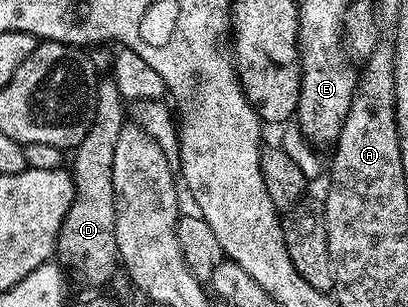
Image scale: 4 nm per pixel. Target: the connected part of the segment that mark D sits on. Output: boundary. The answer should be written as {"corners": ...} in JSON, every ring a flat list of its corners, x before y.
{"corners":[[101,80,96,86,96,110,90,123,90,131,86,131,82,143,76,146,70,157,70,172,76,190,74,203,70,203,70,211,66,211,66,219,56,240,56,253,65,266,73,265,76,269,84,269,84,281,88,285,104,285,115,275,116,269,118,273,112,168,114,147,126,123,124,106,126,101,121,97,114,81]]}

